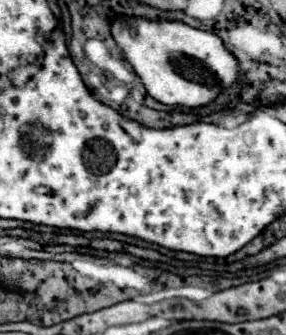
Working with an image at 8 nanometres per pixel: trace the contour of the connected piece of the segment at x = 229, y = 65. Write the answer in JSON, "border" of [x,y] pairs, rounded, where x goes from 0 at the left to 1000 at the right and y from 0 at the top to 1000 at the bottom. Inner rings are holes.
{"border":[[[409,48],[388,60],[388,107],[402,113],[409,137],[430,143],[444,185],[465,197],[479,227],[493,227],[493,245],[521,287],[556,299],[563,310],[591,316],[710,316],[731,310],[766,269],[815,251],[815,233],[836,227],[836,191],[822,167],[780,137],[773,113],[745,96],[696,90],[675,78],[654,78],[626,60],[521,60],[486,48]]]}

